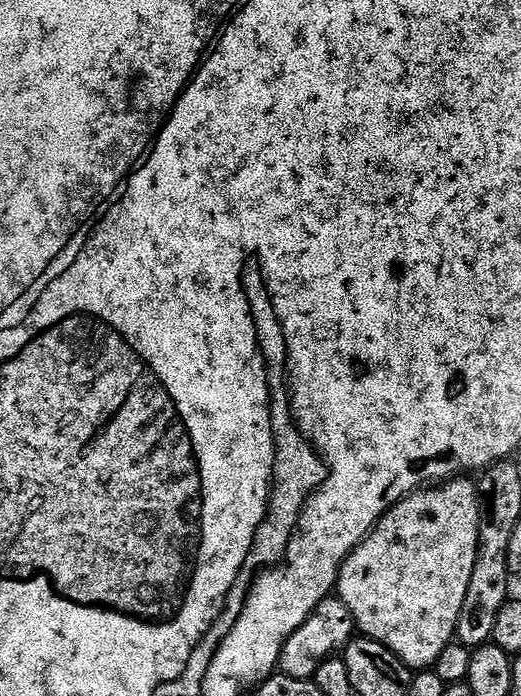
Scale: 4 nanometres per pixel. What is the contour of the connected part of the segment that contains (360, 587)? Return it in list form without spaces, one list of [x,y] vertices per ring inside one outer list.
[[[453,478],[437,483],[435,486],[425,487],[399,500],[395,506],[387,512],[379,522],[373,526],[366,539],[344,559],[340,568],[340,574],[336,578],[335,595],[350,610],[352,621],[357,629],[369,640],[377,640],[379,644],[385,644],[402,663],[407,664],[413,670],[428,670],[433,667],[442,650],[448,644],[453,643],[457,635],[459,618],[462,614],[463,603],[466,602],[467,588],[470,586],[471,575],[474,574],[474,562],[478,554],[478,542],[480,541],[480,495],[476,493],[476,484],[468,481],[468,478]]]

